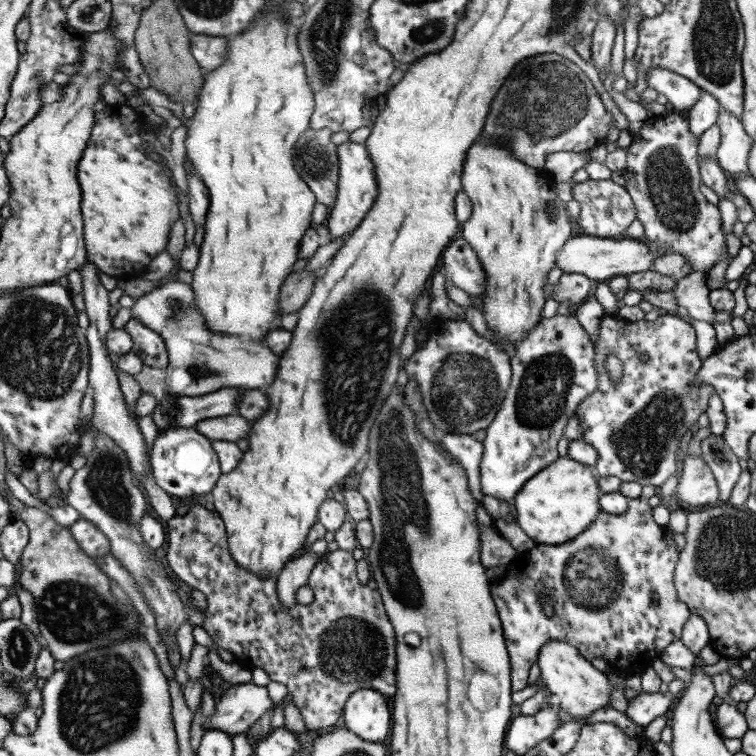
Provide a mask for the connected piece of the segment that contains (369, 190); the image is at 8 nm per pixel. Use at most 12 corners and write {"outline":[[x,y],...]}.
{"outline":[[367,143],[339,145],[332,240],[358,230],[381,196]]}

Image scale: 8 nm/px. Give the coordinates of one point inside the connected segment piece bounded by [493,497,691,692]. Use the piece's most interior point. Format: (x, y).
(601, 582)

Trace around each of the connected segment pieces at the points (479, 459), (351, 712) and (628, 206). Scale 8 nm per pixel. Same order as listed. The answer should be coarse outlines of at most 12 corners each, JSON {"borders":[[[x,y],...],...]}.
{"borders":[[[447,435],[443,442],[467,468],[474,498],[486,499],[481,466],[485,441]],[[366,688],[354,693],[347,727],[370,742],[393,734],[388,695]],[[572,183],[580,231],[621,238],[637,218],[626,187]]]}

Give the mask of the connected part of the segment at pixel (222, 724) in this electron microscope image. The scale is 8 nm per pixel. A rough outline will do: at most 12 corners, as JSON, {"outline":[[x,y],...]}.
{"outline":[[240,683],[203,722],[205,732],[249,733],[277,703],[266,686]]}

